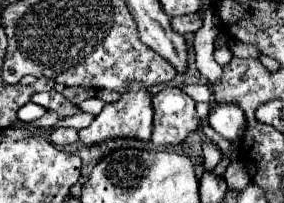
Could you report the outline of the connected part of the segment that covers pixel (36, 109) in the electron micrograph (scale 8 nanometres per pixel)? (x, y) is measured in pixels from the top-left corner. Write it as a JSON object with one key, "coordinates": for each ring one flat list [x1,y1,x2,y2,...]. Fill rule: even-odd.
{"coordinates":[[28,102,28,104,24,104,24,106,18,110,18,118,20,118,22,122,32,122,32,120,42,118,46,112,48,112,48,110,46,110,44,106,38,106,38,104,34,104,34,102]]}

